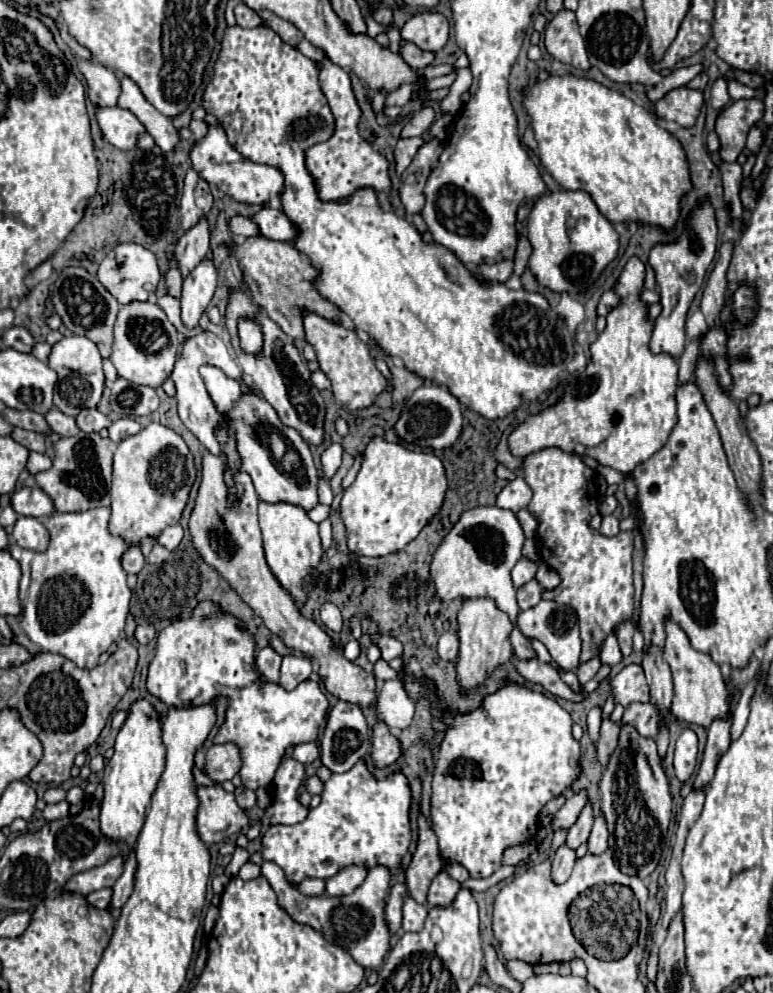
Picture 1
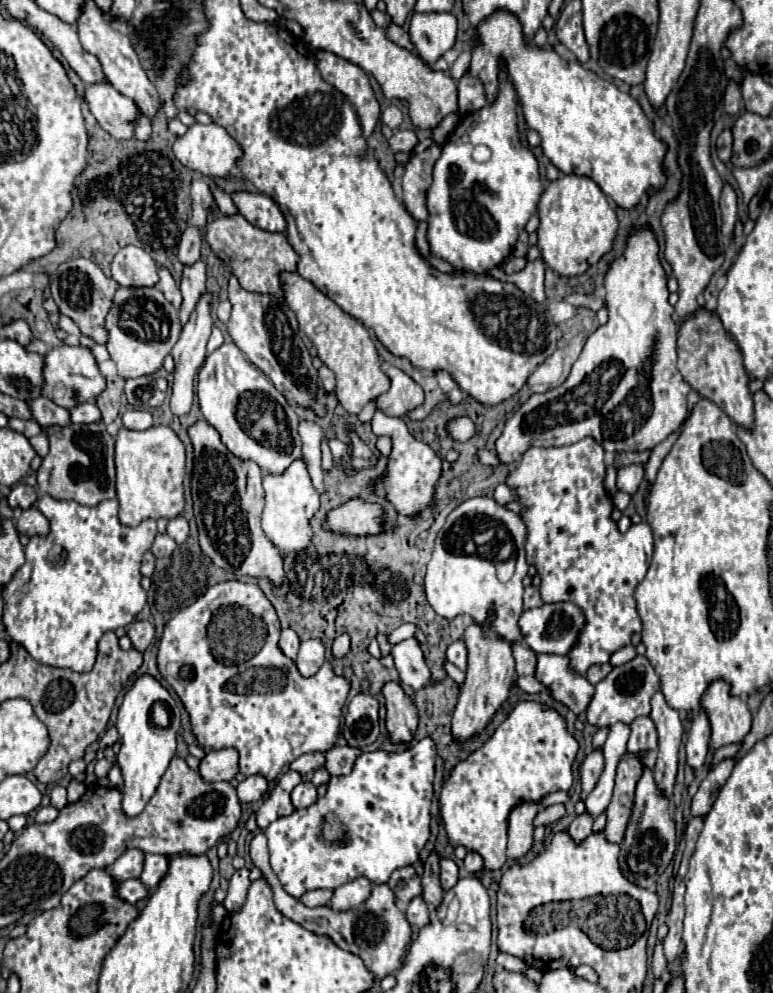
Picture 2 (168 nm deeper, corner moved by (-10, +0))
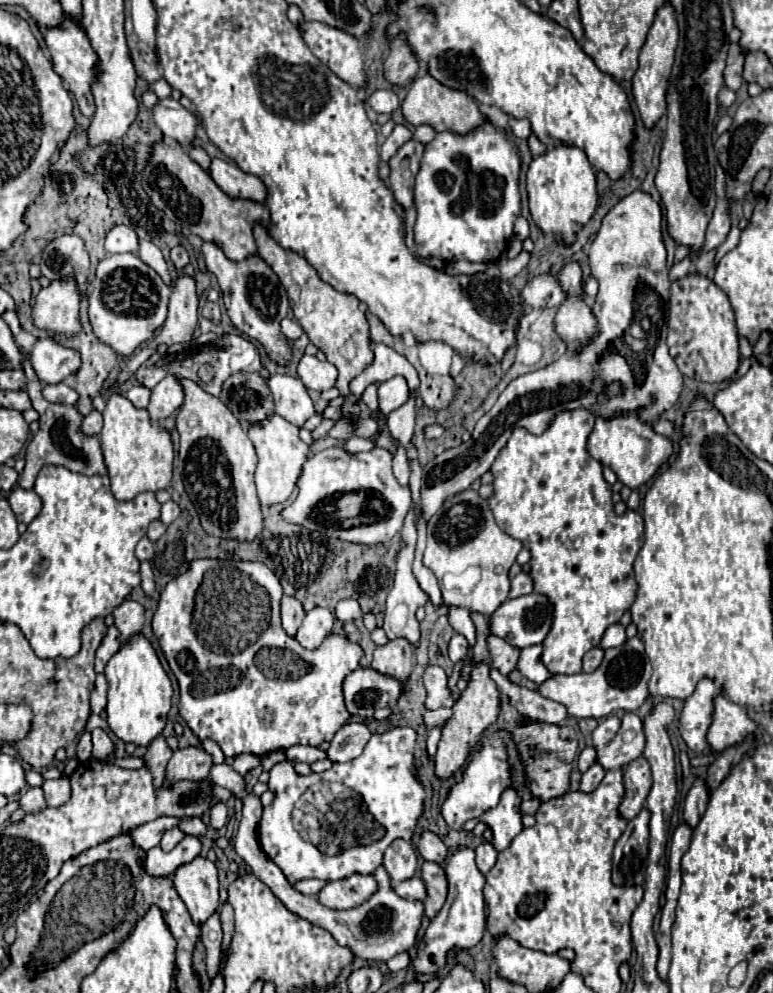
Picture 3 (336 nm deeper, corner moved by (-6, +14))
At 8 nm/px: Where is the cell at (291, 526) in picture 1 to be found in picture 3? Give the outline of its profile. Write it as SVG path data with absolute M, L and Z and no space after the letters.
M273 415L273 417L265 419L261 427L251 425L247 429L247 435L253 441L257 457L259 457L259 465L255 471L259 501L269 507L277 505L277 503L285 503L291 497L293 489L297 487L299 473L303 469L303 461L307 461L307 455L309 455L309 447L299 439L299 429L295 425L291 425L289 421L285 421L283 417Z

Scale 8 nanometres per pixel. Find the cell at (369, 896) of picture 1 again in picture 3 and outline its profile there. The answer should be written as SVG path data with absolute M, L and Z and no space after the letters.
M223 763L223 765L213 765L211 767L211 781L217 783L217 785L225 785L235 797L241 799L243 803L243 819L239 823L239 831L237 831L237 837L235 837L235 851L243 857L243 861L251 867L253 875L257 879L261 879L279 899L281 903L293 911L295 915L307 919L309 923L317 925L317 927L323 927L327 929L335 941L339 945L345 945L349 947L357 957L365 959L367 963L379 963L379 961L389 961L391 957L395 957L397 953L403 953L403 951L409 951L413 945L415 945L415 939L417 939L417 931L419 931L419 925L421 925L421 919L423 919L423 903L421 901L410 901L403 899L391 889L389 885L389 875L385 871L385 867L379 867L373 877L379 885L379 889L371 895L371 899L367 899L365 903L361 903L359 907L353 907L353 909L345 909L345 911L335 911L335 909L329 909L325 905L319 903L317 897L309 897L309 895L303 895L299 893L283 875L283 871L263 853L259 841L257 841L257 827L259 827L259 817L263 813L263 805L261 805L261 799L247 789L245 785L245 777L239 775L231 765Z

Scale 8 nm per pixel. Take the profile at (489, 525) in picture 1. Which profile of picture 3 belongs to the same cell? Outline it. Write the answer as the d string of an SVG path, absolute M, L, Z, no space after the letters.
M465 489L463 493L449 497L439 513L429 519L423 565L437 577L445 605L465 607L469 611L479 609L479 613L491 615L509 599L509 569L521 549L523 545L517 539L495 525L487 499L479 497L473 489Z

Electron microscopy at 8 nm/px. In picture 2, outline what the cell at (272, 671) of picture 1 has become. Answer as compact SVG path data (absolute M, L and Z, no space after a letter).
M281 629L281 639L279 639L279 647L281 647L281 651L287 655L287 657L291 657L291 659L295 659L297 657L297 651L299 651L299 635L293 631L293 629Z

